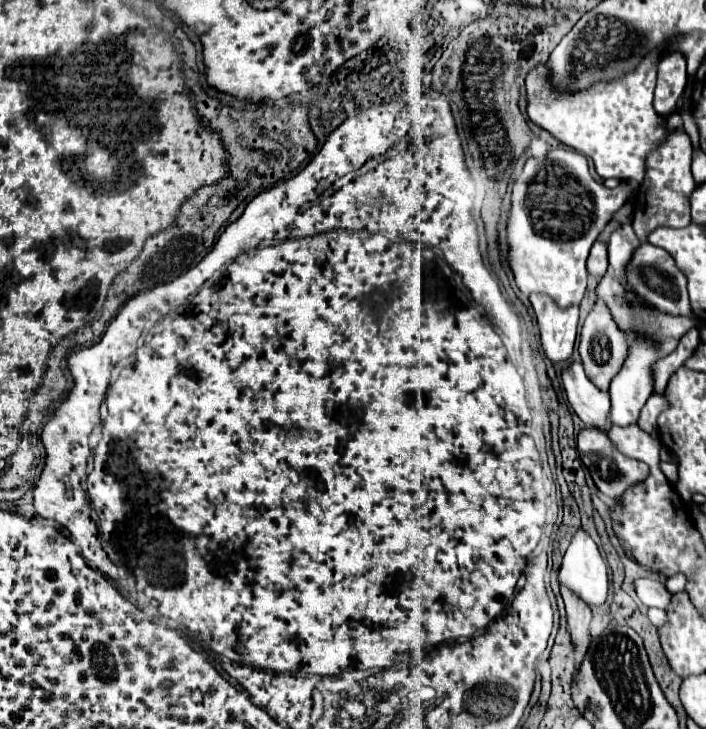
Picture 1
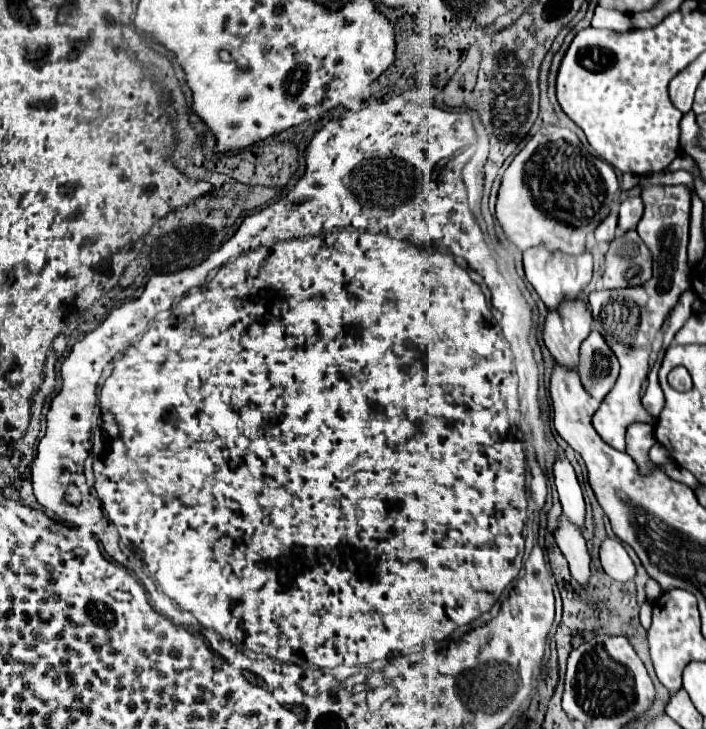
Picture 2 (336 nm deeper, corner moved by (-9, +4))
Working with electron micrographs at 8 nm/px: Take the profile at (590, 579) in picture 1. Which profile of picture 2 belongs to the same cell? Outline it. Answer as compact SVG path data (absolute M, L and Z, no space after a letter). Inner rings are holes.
M561 452L555 466L553 466L553 474L555 474L555 486L559 492L559 500L563 506L563 516L577 526L579 530L583 530L585 526L585 500L583 500L583 492L581 486L577 482L575 470L569 464L569 460L565 458L565 454Z

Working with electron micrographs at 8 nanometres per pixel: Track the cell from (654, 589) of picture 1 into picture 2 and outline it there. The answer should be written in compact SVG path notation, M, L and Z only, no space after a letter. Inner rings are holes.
M607 538L601 544L601 566L617 582L629 582L635 578L635 564L621 546L621 542Z

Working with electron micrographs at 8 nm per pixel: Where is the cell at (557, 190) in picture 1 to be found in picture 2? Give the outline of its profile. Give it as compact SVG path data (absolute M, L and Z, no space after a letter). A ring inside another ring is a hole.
M543 126L513 158L503 174L497 196L497 222L507 240L521 252L543 246L549 252L583 254L587 232L609 216L619 192L619 180L607 162L587 152L575 132Z

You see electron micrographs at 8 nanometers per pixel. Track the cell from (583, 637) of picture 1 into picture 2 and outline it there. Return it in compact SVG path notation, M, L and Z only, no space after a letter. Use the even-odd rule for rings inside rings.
M561 518L561 524L555 532L555 540L559 550L565 554L567 562L569 562L569 570L571 576L581 584L587 586L589 578L591 578L591 558L585 546L585 538L581 536L581 532L573 526L569 526L569 522L565 522L565 518Z

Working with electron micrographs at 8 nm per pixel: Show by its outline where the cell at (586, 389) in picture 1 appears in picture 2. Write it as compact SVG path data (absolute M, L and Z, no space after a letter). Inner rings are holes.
M577 298L577 302L561 304L561 310L549 312L543 328L543 340L559 366L577 372L579 348L589 332L591 314L587 312L585 302Z

